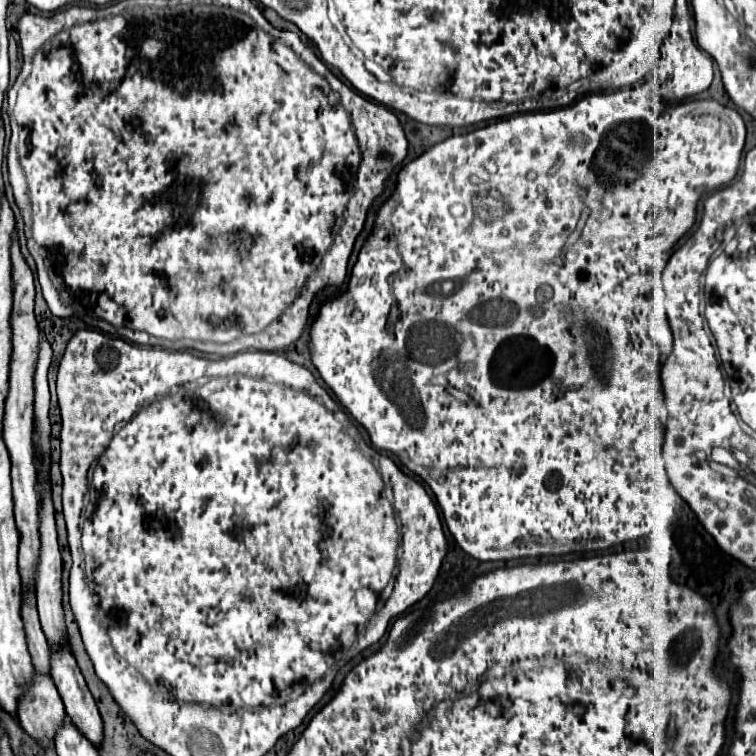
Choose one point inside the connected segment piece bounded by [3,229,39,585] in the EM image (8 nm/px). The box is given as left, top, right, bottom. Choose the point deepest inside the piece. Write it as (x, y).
(18, 422)

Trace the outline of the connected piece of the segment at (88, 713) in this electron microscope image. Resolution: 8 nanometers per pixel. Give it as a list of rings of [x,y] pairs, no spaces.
[[[65,647],[61,651],[51,651],[51,677],[57,685],[57,691],[65,703],[69,719],[93,741],[93,747],[101,747],[103,721],[99,709],[93,701],[93,695],[87,689],[87,683],[77,667],[75,657]]]

